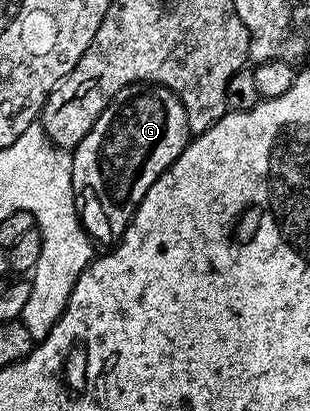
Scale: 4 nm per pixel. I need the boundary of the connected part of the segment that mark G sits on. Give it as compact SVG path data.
M131 83L111 98L110 105L97 117L93 129L73 149L71 157L71 180L79 219L88 235L96 244L114 245L125 233L129 221L141 205L149 185L161 177L181 157L187 148L189 132L183 102L168 87L157 83Z

